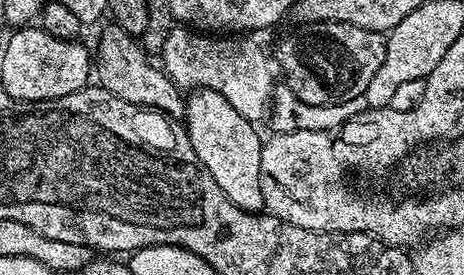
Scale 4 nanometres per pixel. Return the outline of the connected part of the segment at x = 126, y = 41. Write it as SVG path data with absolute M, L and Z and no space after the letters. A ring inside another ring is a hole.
M121 27L113 30L113 34L105 38L105 42L96 39L95 78L103 89L119 96L119 100L127 100L136 106L148 106L170 116L184 115L186 99L182 91L169 79L164 69L157 67L156 70L152 61L154 59L147 53L144 45Z

